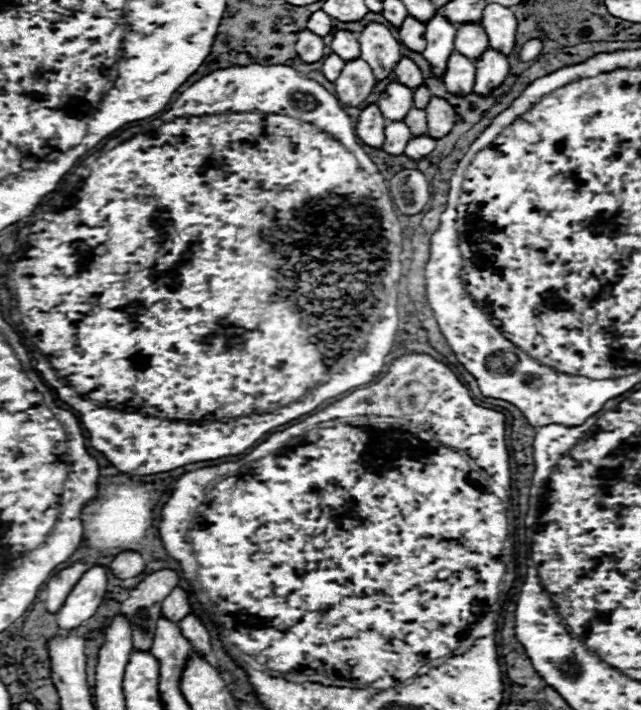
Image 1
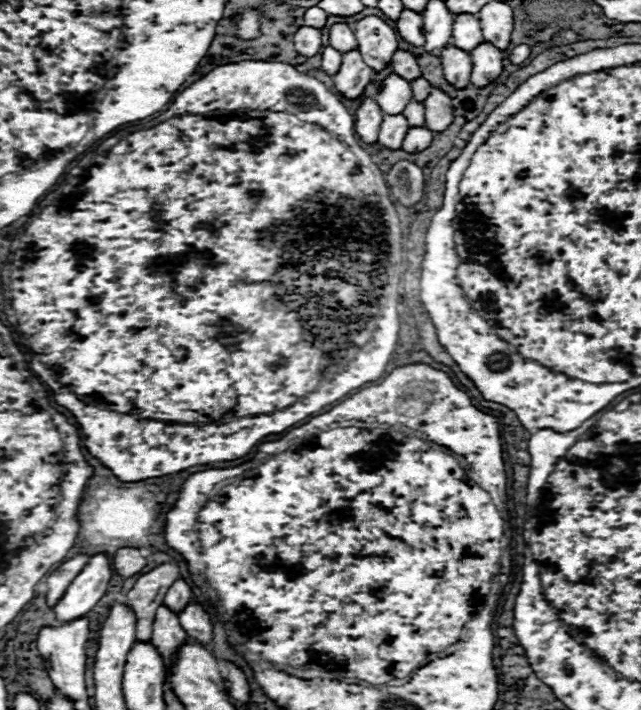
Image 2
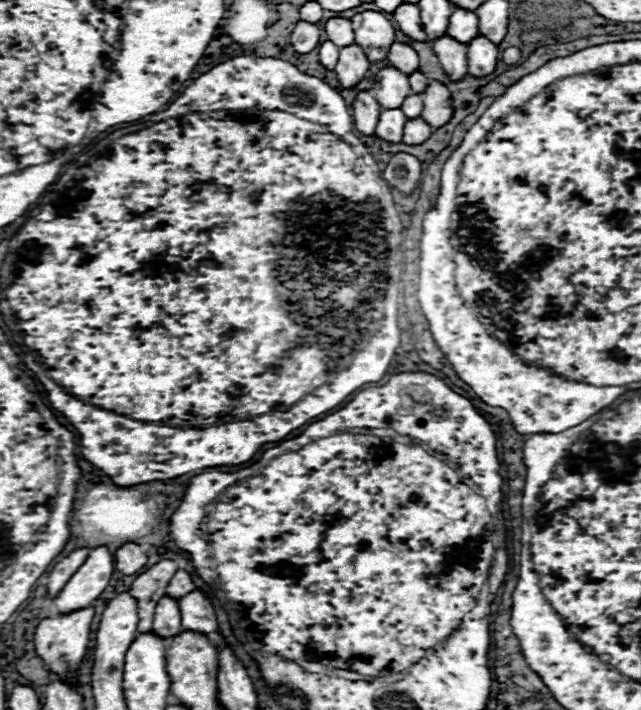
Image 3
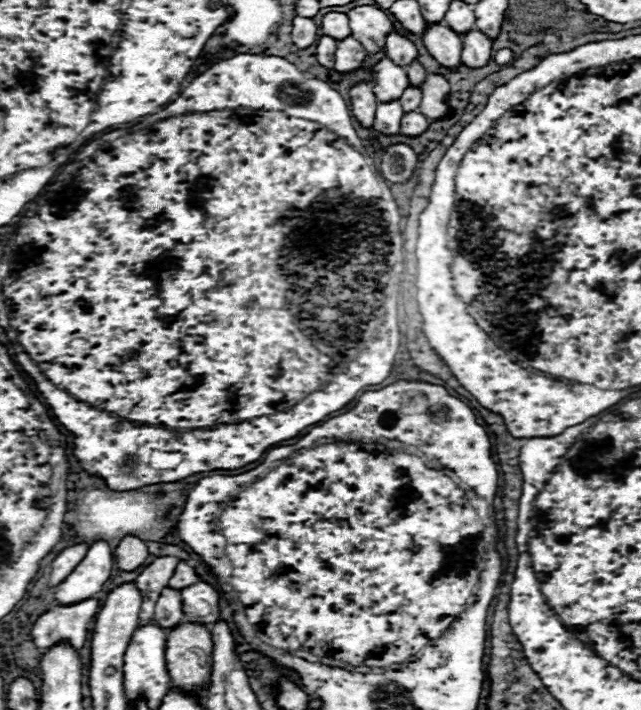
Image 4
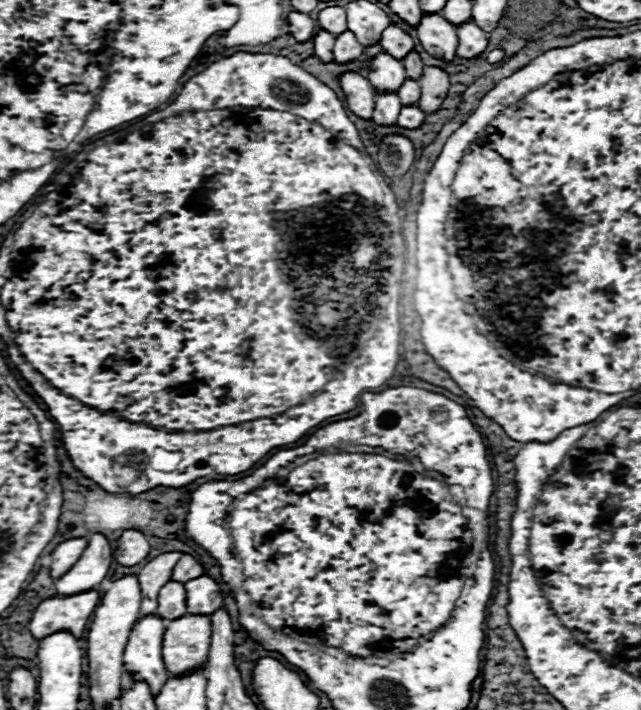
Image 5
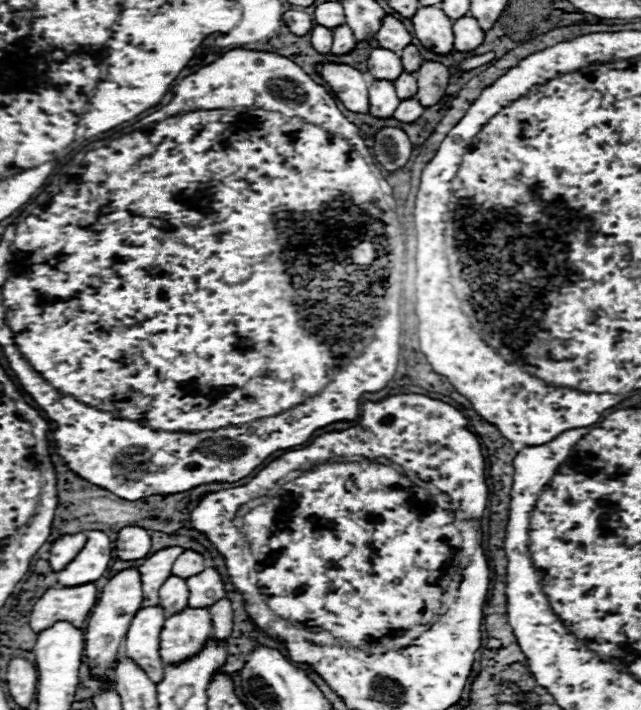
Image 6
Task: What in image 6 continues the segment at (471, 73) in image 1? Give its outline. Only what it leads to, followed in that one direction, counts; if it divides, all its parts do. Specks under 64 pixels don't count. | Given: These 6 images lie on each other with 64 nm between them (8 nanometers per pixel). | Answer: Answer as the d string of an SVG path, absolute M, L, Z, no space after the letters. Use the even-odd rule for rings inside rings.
M436 6L420 8L414 18L414 34L424 48L436 54L450 54L454 50L452 20Z

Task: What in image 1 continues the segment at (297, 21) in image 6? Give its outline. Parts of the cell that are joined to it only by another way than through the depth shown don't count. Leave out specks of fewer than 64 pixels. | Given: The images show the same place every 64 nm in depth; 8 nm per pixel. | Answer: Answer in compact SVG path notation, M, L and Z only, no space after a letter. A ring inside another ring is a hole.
M304 30L300 36L298 36L298 42L296 42L296 52L298 56L312 64L312 62L318 62L322 56L324 56L324 42L322 38L318 38L316 34L312 34L310 30Z

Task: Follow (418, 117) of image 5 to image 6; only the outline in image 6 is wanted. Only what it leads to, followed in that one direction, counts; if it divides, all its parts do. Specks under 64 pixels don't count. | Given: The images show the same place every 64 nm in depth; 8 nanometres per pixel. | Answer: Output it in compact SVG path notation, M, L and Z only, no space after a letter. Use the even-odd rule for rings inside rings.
M406 100L400 102L400 106L394 112L394 118L400 122L414 122L416 118L420 118L424 112L424 106L420 106L416 100Z

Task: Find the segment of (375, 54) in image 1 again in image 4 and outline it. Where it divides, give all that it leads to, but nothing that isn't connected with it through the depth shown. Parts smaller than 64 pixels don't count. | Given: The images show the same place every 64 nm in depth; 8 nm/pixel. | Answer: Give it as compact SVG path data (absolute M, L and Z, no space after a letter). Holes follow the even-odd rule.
M358 6L348 12L352 36L362 42L368 54L384 52L386 48L386 36L394 30L394 24L390 18L374 6Z

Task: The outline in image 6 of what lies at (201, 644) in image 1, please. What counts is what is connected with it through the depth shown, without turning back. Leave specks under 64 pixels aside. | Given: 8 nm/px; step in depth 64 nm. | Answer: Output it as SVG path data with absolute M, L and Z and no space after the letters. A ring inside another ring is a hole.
M206 568L202 574L190 576L186 580L190 590L188 606L190 608L210 608L214 602L224 598L224 582L214 568Z

